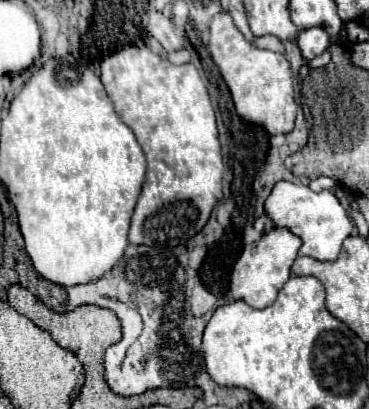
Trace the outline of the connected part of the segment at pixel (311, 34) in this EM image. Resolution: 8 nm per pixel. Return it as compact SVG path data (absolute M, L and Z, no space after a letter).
M309 28L297 36L297 46L299 46L303 58L311 60L325 52L325 48L329 46L329 36L323 28Z

